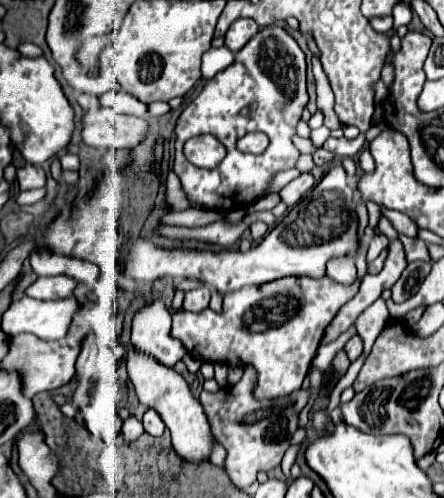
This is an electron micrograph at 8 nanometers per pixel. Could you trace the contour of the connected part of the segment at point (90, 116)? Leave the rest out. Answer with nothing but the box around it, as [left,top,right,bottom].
[82,108,148,150]

